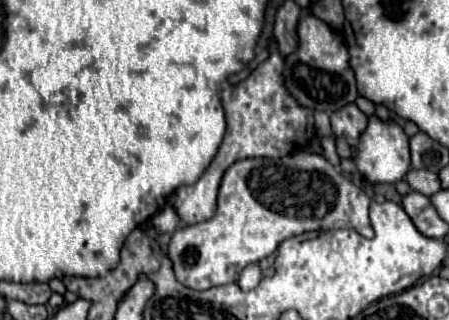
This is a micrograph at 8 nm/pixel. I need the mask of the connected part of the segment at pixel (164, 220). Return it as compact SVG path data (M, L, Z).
M164 206L160 212L154 214L152 218L152 226L156 228L158 234L172 234L178 228L178 216L174 212L172 206Z

